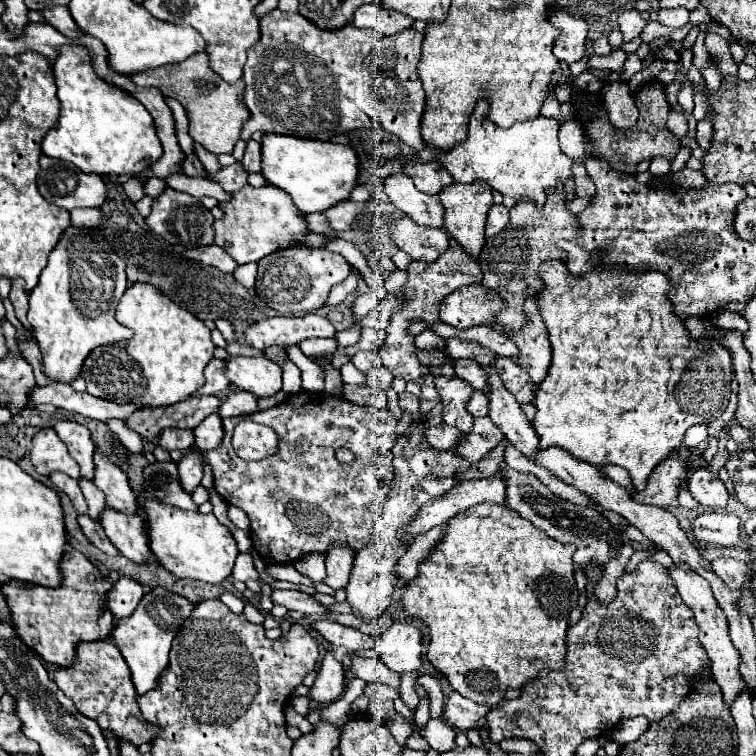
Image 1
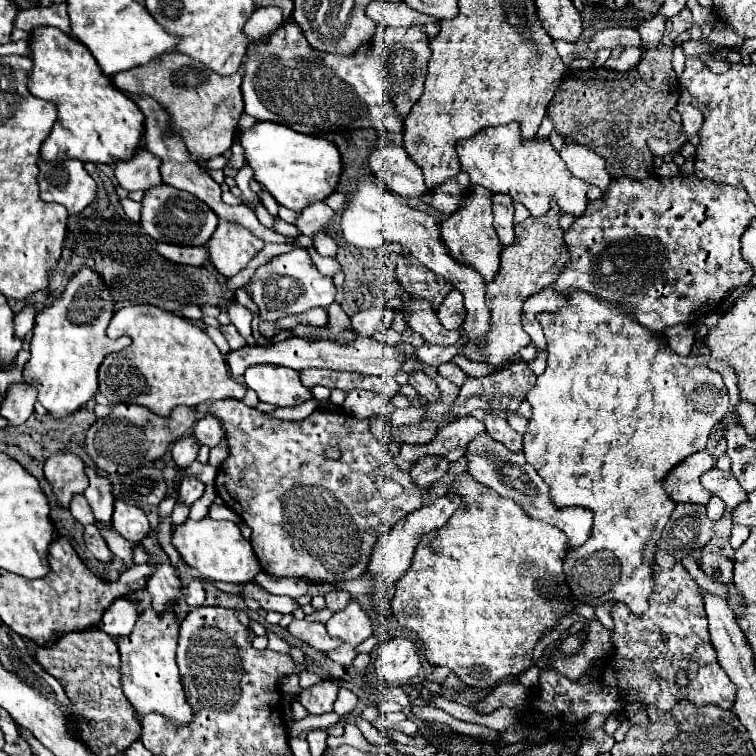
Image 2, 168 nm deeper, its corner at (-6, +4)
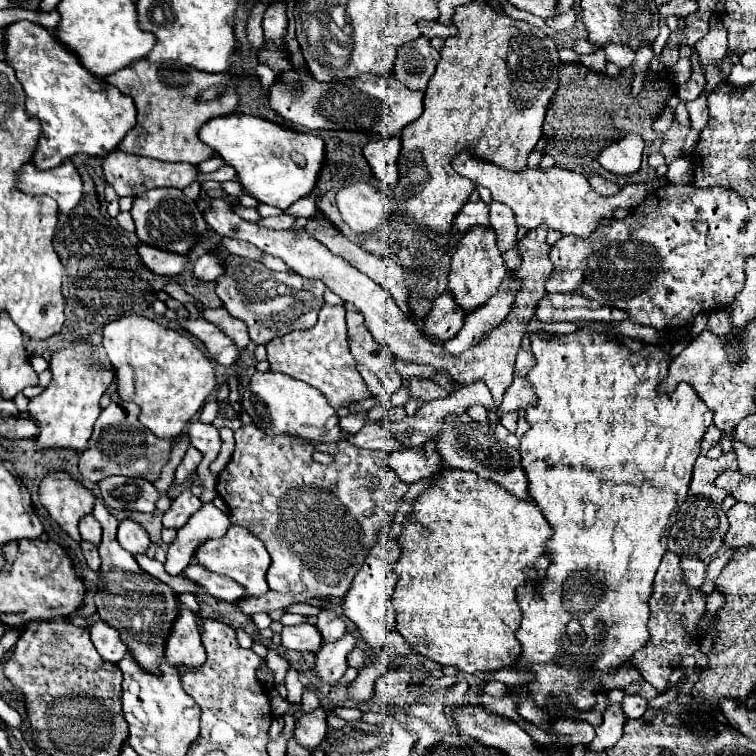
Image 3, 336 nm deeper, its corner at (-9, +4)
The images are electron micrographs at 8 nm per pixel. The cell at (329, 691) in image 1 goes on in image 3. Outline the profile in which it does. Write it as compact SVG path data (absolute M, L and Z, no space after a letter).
M323 706L303 714L295 724L295 738L311 752L321 744L325 734L327 734L327 722L325 722L325 708Z

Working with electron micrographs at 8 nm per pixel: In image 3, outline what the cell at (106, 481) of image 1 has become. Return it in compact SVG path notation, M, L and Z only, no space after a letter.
M129 518L121 520L117 540L131 554L145 554L149 548L149 542L151 542L149 534L141 528L141 524L137 524L135 520L129 520Z

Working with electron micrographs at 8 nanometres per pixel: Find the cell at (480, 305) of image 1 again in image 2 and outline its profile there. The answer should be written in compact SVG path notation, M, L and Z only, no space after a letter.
M452 290L436 310L436 316L438 316L440 324L448 330L458 330L464 322L464 314L466 314L464 296L458 290Z

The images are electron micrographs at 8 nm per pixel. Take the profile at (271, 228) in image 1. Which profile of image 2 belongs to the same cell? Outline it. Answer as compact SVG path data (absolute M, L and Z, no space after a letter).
M218 222L216 232L206 244L212 266L224 278L232 278L242 268L246 268L246 264L262 246L264 242L260 242L250 230L244 230L242 226L228 222Z

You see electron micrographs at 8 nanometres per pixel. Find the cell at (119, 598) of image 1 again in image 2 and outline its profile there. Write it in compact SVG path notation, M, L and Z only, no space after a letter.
M118 598L104 610L102 620L96 626L108 636L120 638L132 632L136 618L138 618L138 604L126 598Z

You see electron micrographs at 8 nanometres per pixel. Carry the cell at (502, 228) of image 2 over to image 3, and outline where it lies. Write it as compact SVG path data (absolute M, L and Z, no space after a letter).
M491 202L489 222L491 222L491 228L497 232L499 250L501 252L511 250L517 242L517 224L515 224L515 214L511 214L511 208L499 202Z

